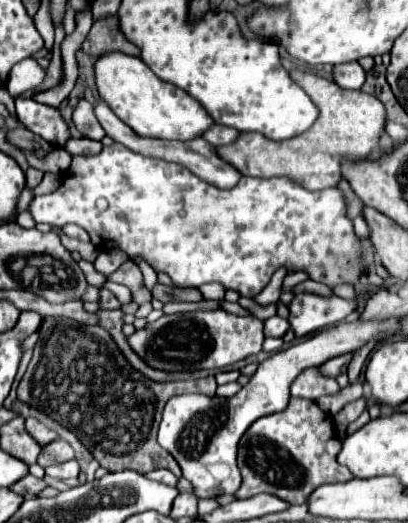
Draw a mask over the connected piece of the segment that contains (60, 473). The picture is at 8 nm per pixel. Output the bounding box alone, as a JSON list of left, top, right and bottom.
[46,461,78,479]

